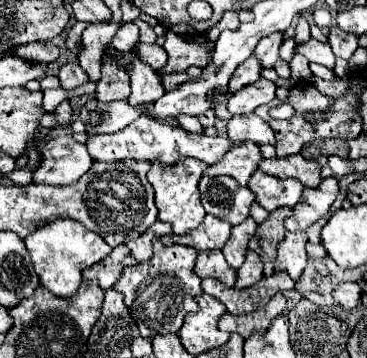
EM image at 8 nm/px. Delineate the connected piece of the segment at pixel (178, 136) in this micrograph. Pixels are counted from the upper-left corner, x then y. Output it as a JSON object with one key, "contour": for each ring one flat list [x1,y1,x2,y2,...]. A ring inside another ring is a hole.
{"contour":[[135,119,127,129,113,133,113,135,89,135,87,149,93,161,123,161,123,159,137,159,137,161,159,161,163,167,171,167,177,161,185,157,195,157,207,165,213,165,223,157,223,153,233,143,227,137,207,137,207,135,195,135,179,125,161,123,155,119]]}

